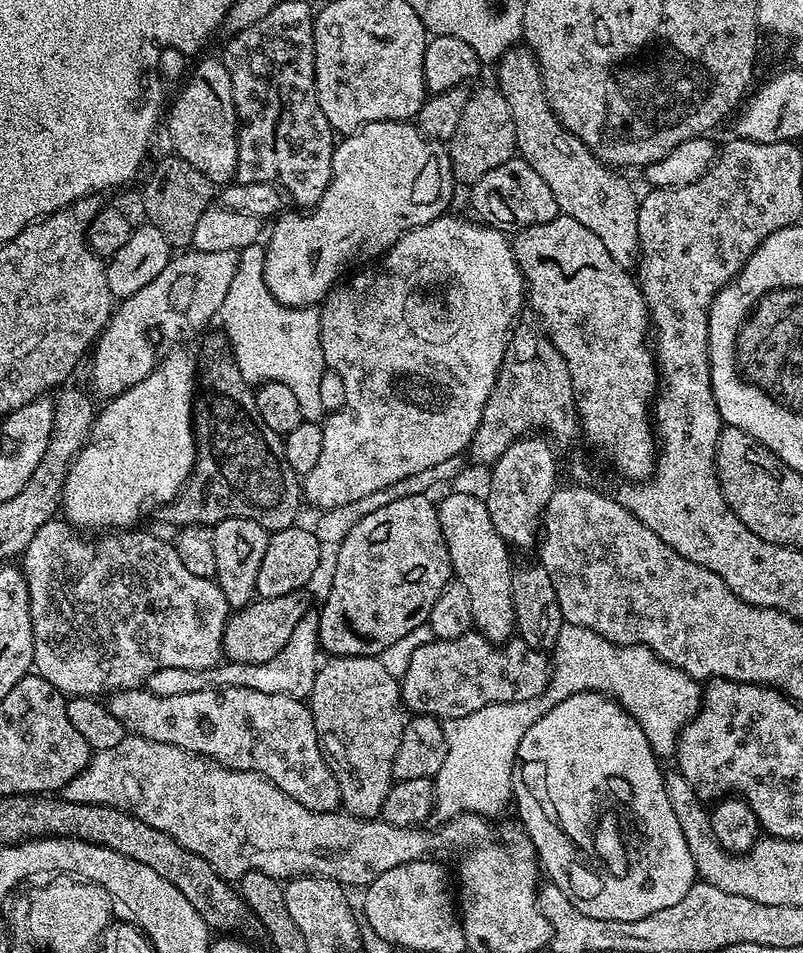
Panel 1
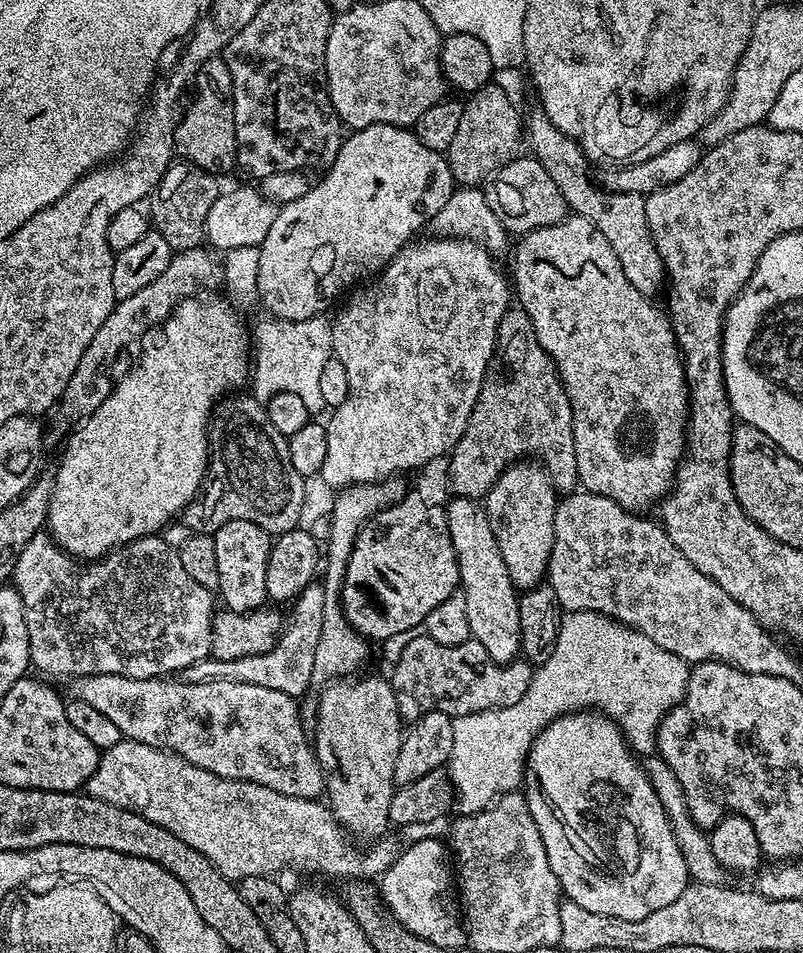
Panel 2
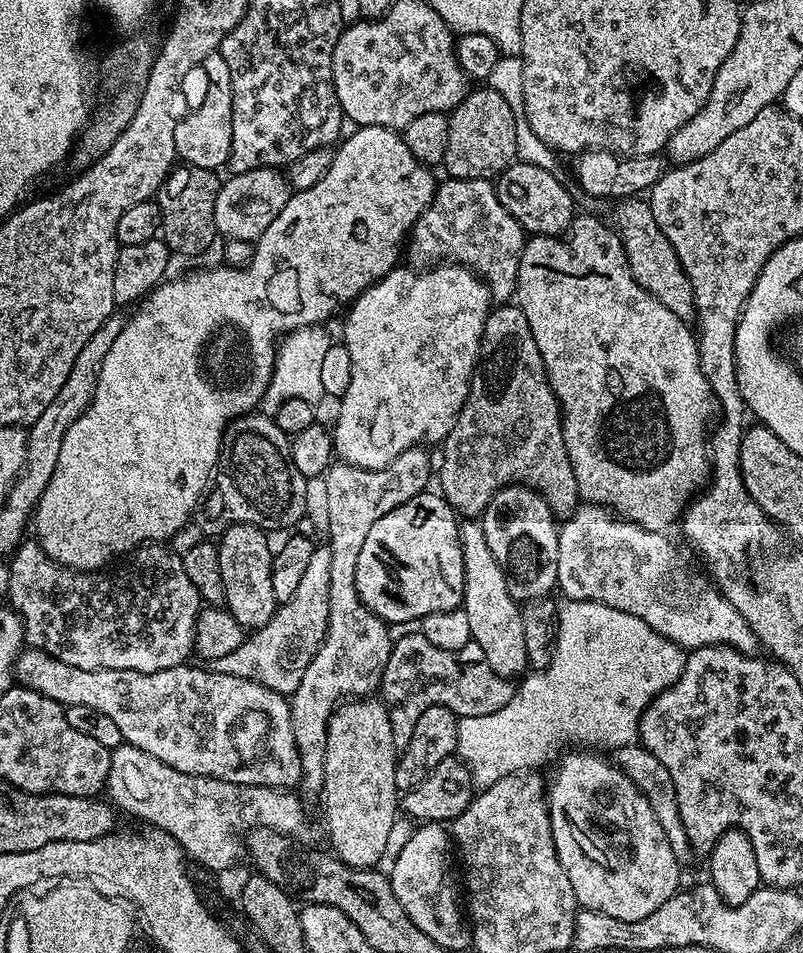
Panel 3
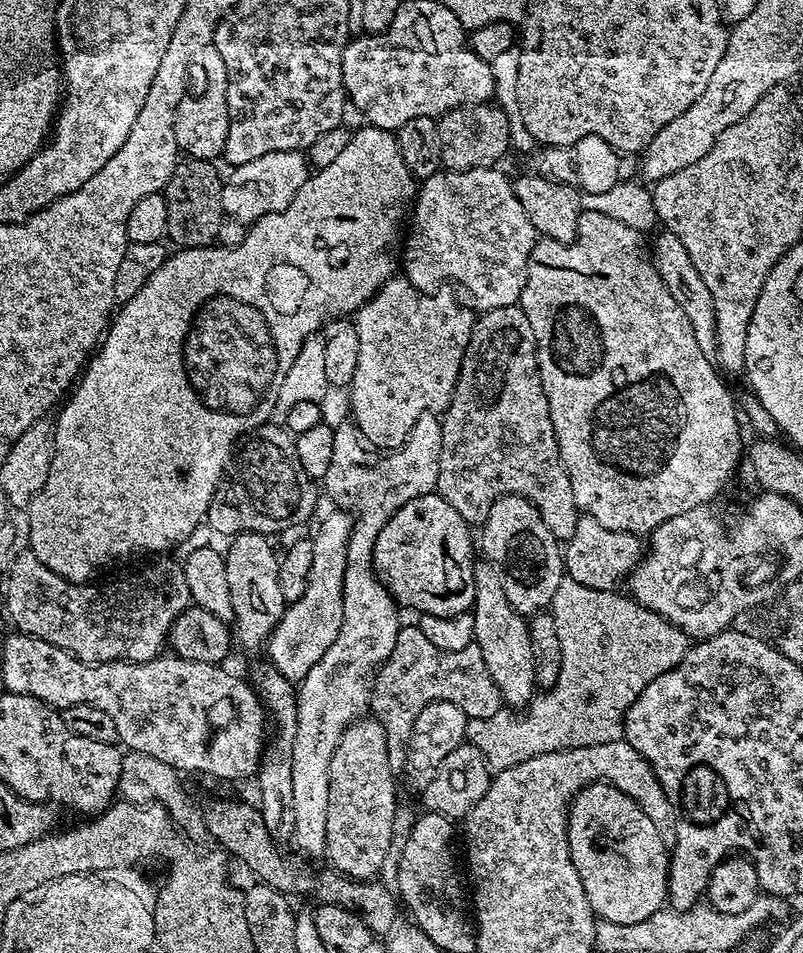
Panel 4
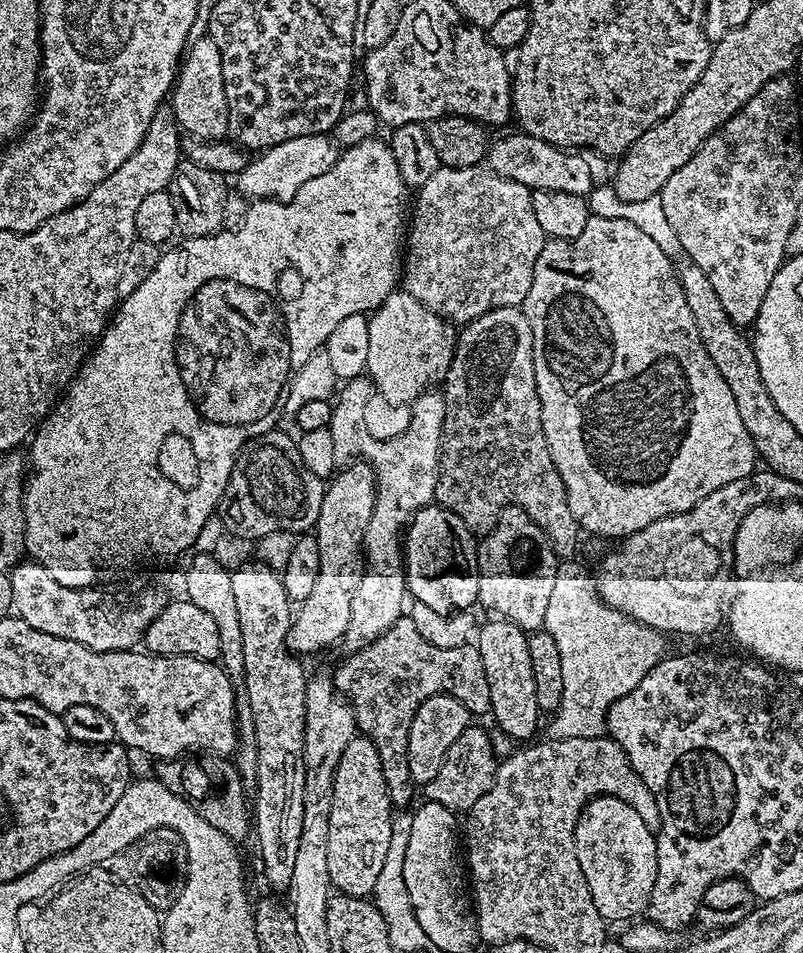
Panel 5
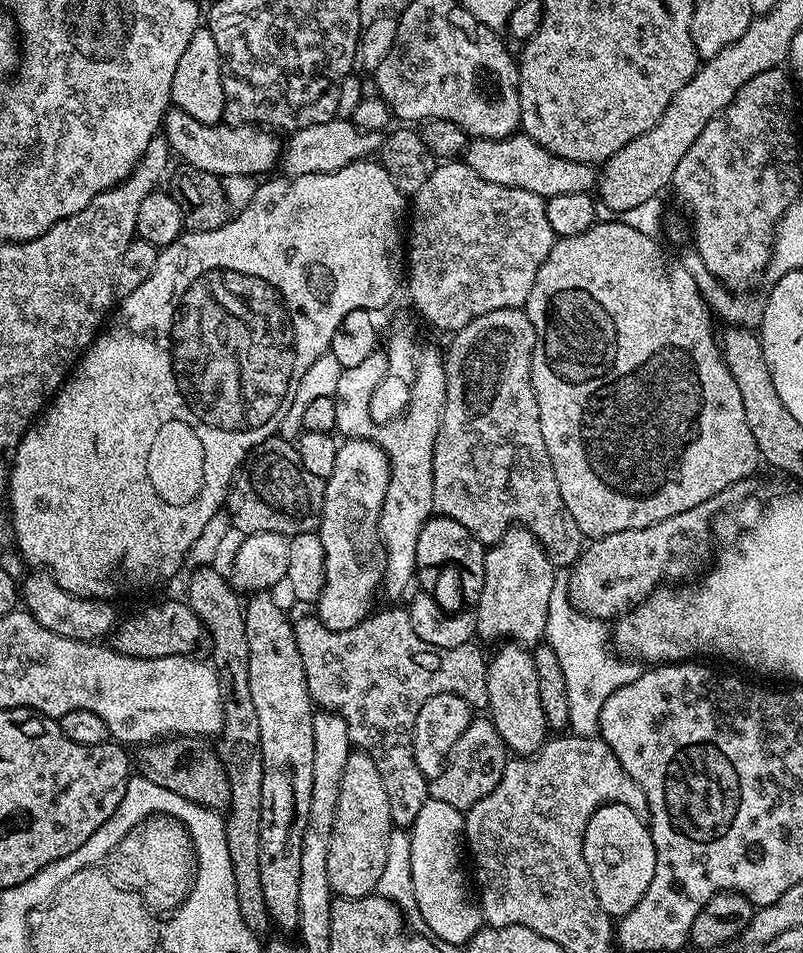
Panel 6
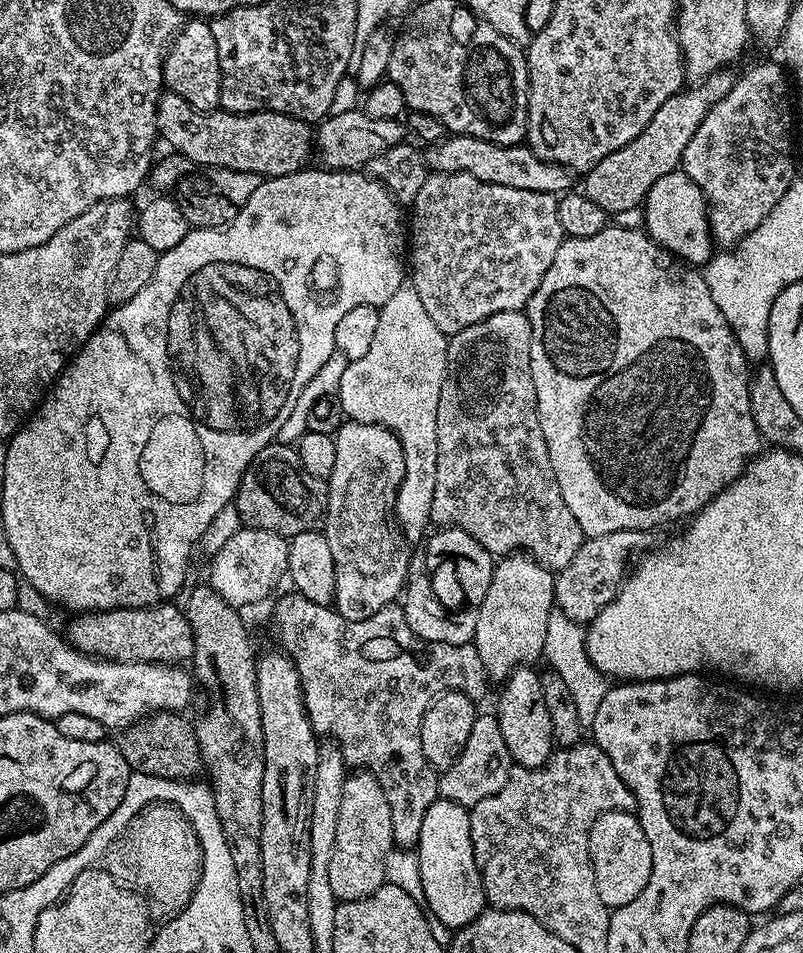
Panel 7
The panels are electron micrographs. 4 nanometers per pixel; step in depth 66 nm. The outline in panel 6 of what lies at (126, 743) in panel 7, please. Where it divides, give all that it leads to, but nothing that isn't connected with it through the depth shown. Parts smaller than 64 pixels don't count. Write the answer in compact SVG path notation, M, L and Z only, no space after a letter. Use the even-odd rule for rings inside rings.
M174 736L159 742L145 744L134 756L134 768L139 775L158 786L166 786L182 798L190 798L207 808L227 809L230 802L230 780L222 766L215 747L207 739L199 736Z

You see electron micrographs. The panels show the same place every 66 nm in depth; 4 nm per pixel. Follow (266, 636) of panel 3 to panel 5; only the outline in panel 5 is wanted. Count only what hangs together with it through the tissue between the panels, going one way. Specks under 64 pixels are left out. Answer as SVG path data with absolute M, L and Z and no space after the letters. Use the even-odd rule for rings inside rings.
M367 462L349 464L352 464L349 468L341 467L324 489L322 510L318 514L318 522L314 529L318 542L318 579L313 592L310 593L310 598L306 598L295 609L292 629L288 631L288 647L296 654L316 652L319 648L330 647L335 640L336 643L343 641L346 630L350 626L350 606L354 602L354 592L358 590L364 573L364 531L366 522L370 522L370 514L374 510L376 501L376 474L371 464Z

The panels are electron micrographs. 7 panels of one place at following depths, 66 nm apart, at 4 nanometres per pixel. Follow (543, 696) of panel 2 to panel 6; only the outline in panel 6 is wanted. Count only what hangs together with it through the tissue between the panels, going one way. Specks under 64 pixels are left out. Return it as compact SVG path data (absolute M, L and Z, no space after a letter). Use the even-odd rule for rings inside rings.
M557 575L554 590L550 590L550 614L546 614L544 640L554 650L554 654L558 654L558 662L562 665L570 698L570 718L577 725L585 724L588 730L597 727L602 702L606 702L614 690L634 682L634 678L638 678L642 671L641 665L631 659L616 654L608 657L604 640L600 637L604 628L606 632L605 621L588 616L573 606L568 597L567 575Z

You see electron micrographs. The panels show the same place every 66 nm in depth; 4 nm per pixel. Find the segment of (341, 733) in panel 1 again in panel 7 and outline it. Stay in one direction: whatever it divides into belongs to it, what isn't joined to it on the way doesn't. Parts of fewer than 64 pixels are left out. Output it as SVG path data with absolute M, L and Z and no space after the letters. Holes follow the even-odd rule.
M363 770L353 771L342 786L334 854L330 857L330 887L334 889L337 901L366 898L386 883L386 854L390 854L394 847L393 834L390 802L386 802L386 794L378 778Z

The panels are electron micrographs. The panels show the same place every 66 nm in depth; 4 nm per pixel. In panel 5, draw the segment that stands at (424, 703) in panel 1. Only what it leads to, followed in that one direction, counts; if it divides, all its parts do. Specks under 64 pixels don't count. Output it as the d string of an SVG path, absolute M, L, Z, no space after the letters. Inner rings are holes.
M402 618L390 630L386 630L373 644L367 644L357 652L351 653L336 668L334 683L337 692L352 705L352 713L356 719L359 735L368 737L382 758L382 774L386 774L386 786L397 809L409 807L414 785L410 778L410 762L406 762L406 746L410 742L410 722L414 722L414 714L422 702L431 696L453 696L461 700L473 717L487 713L490 709L490 686L486 682L486 670L482 666L479 647L471 643L453 648L430 646L422 634L414 626L411 618Z

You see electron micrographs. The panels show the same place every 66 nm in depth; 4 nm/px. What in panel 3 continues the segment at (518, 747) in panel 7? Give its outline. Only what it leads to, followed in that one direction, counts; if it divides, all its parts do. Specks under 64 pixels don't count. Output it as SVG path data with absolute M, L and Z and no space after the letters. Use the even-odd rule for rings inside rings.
M468 518L461 523L460 541L462 542L462 564L464 566L464 603L462 605L466 619L470 622L470 634L478 646L482 646L482 654L486 654L486 662L490 662L494 674L509 678L520 678L529 671L526 658L526 630L522 630L521 605L506 590L506 574L502 574L502 566L498 566L498 558L490 550L486 542L486 534L482 530L480 520Z

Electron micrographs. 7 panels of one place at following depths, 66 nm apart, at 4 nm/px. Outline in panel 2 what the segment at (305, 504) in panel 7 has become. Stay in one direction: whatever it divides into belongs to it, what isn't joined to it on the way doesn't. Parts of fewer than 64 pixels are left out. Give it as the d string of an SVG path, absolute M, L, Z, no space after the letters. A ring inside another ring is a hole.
M229 394L216 402L215 408L212 410L212 419L208 422L208 471L204 477L203 484L200 485L200 491L196 497L189 502L182 513L182 522L193 534L201 536L212 536L219 528L226 526L226 522L234 522L235 520L245 520L246 522L254 522L258 526L262 526L262 530L266 530L269 534L279 534L288 532L292 528L297 527L301 523L300 515L304 512L304 484L305 477L298 474L298 470L294 470L294 466L290 463L290 450L288 449L288 437L278 434L278 430L274 430L274 426L270 426L270 418L266 411L265 405L257 400L251 394Z

